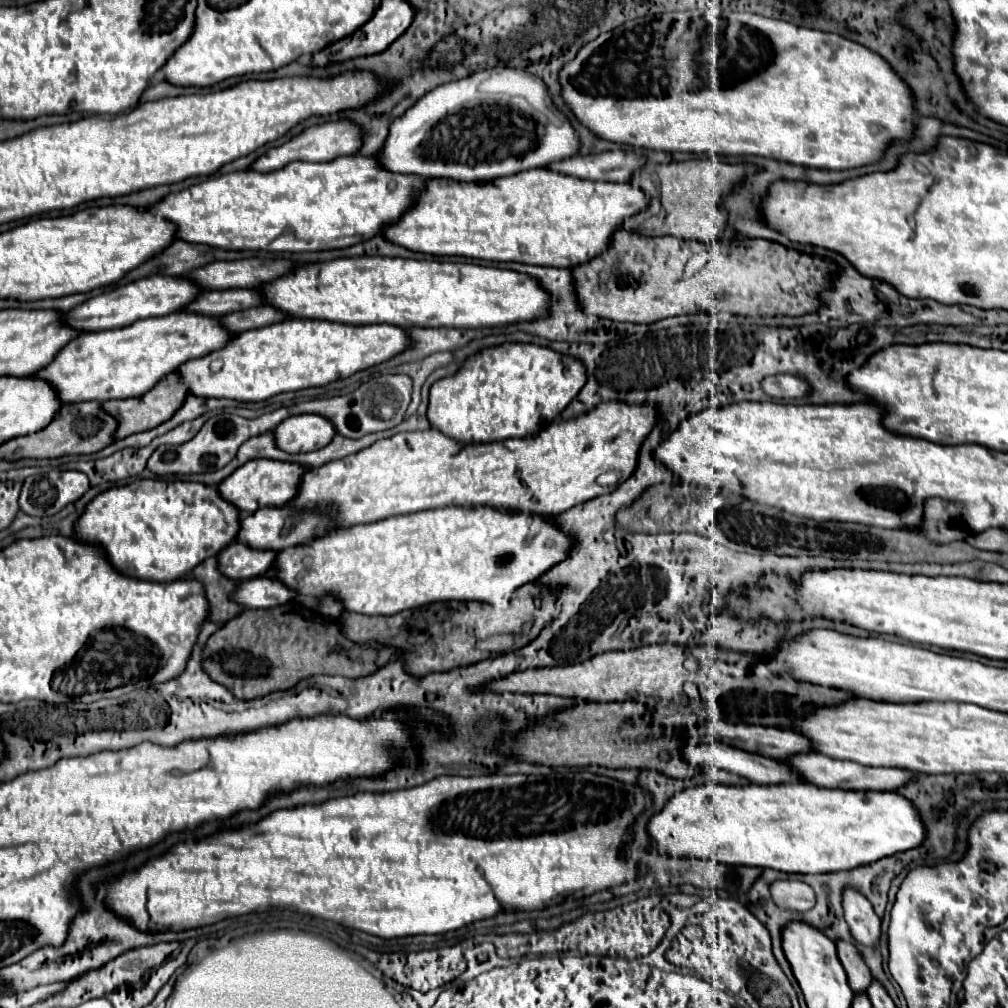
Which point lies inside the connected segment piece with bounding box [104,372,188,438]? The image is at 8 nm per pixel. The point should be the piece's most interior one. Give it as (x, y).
(134, 415)

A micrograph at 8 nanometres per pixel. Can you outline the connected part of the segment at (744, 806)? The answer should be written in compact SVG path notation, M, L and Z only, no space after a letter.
M786 782L778 786L704 784L686 788L650 820L648 832L656 840L656 848L664 854L710 858L724 864L760 866L800 874L840 872L866 866L886 856L922 846L928 834L920 814L916 814L916 806L898 792L840 790L806 782Z

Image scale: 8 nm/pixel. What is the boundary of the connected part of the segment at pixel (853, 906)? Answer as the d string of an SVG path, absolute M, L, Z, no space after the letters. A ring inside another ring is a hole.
M844 890L844 918L850 926L852 938L868 948L878 948L880 942L880 918L872 904L858 890Z

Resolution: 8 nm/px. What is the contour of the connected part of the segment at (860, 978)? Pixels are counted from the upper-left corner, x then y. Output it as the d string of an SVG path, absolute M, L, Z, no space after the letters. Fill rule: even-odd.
M838 942L838 958L846 970L848 976L848 984L852 986L854 994L864 994L868 990L868 986L872 984L872 974L868 970L868 966L864 964L864 960L860 958L860 954L856 952L856 948L848 942Z

